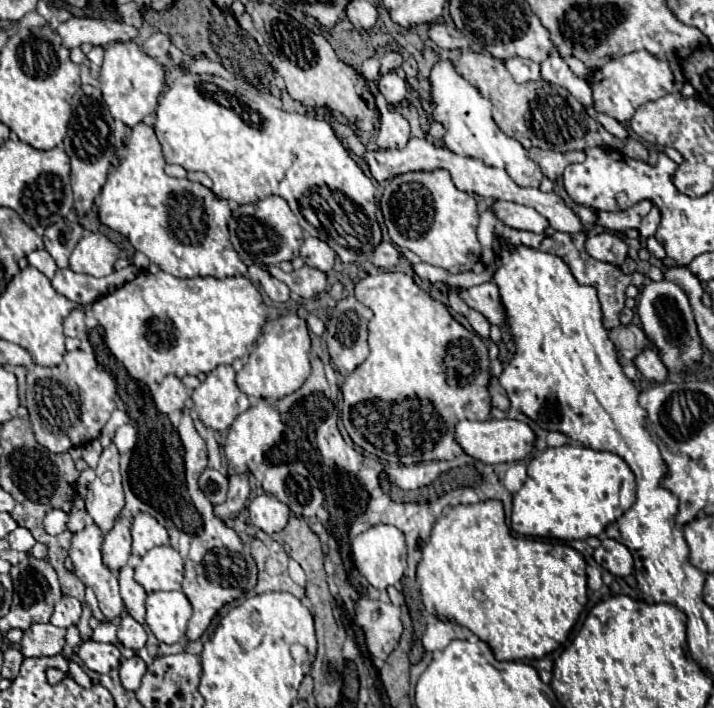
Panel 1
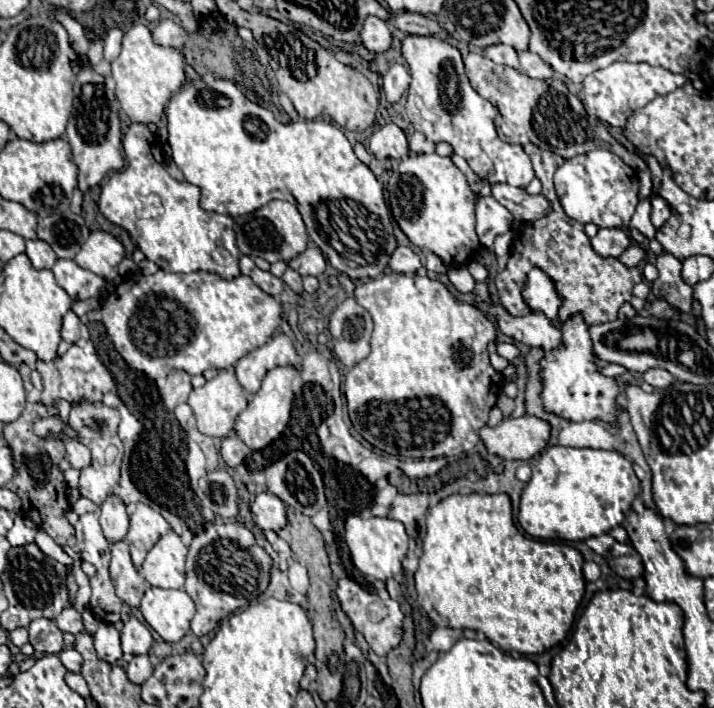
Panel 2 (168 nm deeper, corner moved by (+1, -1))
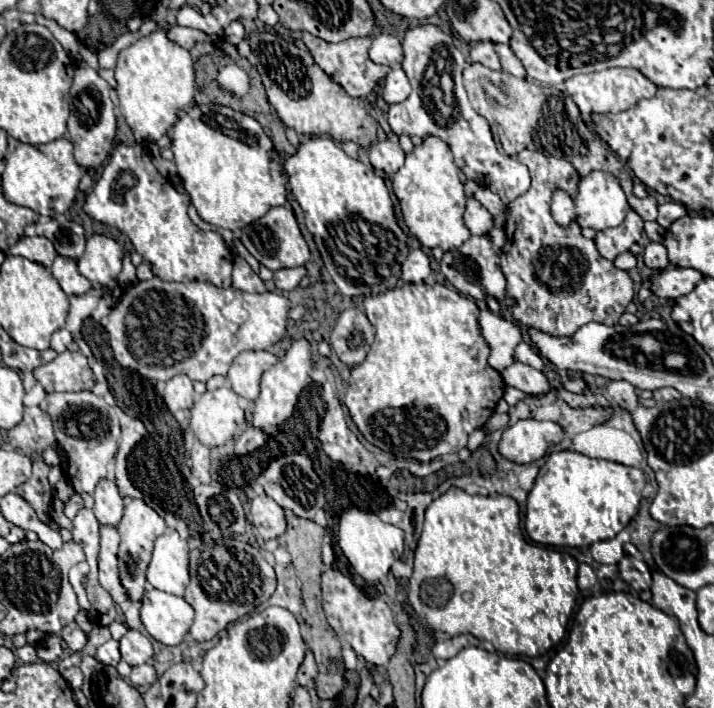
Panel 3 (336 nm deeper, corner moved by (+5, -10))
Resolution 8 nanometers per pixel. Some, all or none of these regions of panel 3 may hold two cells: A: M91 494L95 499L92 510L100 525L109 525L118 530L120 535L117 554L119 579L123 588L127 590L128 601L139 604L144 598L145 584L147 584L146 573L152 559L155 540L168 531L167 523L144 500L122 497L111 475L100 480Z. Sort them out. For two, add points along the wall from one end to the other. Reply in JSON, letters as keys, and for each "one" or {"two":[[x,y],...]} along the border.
{"A":{"two":[[125,498],[123,500],[122,516],[116,526]]}}

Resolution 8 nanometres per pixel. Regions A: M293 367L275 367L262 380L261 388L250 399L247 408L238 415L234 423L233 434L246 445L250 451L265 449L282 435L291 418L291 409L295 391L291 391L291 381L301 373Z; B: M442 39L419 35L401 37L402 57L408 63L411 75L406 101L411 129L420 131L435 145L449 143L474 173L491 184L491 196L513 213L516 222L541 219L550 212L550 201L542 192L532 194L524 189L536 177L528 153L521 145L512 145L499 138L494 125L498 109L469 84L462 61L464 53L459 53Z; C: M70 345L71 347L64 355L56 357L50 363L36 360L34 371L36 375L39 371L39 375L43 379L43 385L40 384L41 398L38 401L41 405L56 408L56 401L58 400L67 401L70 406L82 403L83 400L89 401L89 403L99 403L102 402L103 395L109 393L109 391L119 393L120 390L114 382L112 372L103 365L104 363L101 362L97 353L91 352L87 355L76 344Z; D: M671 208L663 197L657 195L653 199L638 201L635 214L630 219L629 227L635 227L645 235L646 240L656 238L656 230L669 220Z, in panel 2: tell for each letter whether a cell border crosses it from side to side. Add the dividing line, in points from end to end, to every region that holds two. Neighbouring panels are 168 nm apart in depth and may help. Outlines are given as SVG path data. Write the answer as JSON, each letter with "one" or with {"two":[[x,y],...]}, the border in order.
{"A":"one","B":{"two":[[491,184],[508,182],[515,186],[524,187]]},"C":"one","D":{"two":[[650,199],[649,220],[656,229]]}}

